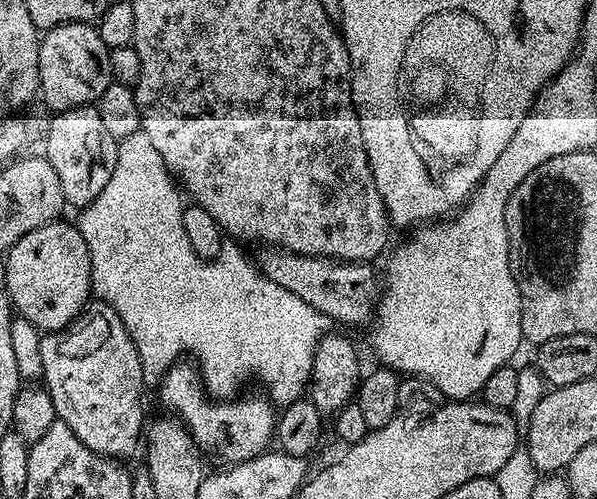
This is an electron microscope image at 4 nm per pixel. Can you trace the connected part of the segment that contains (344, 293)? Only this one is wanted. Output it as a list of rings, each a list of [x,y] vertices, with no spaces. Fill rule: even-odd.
[[[267,250],[257,267],[277,286],[285,286],[293,294],[297,294],[305,302],[309,302],[328,321],[339,324],[366,325],[372,319],[377,307],[377,297],[381,292],[381,284],[375,281],[375,272],[367,262],[340,262],[325,260],[322,256],[298,256],[286,250]]]

